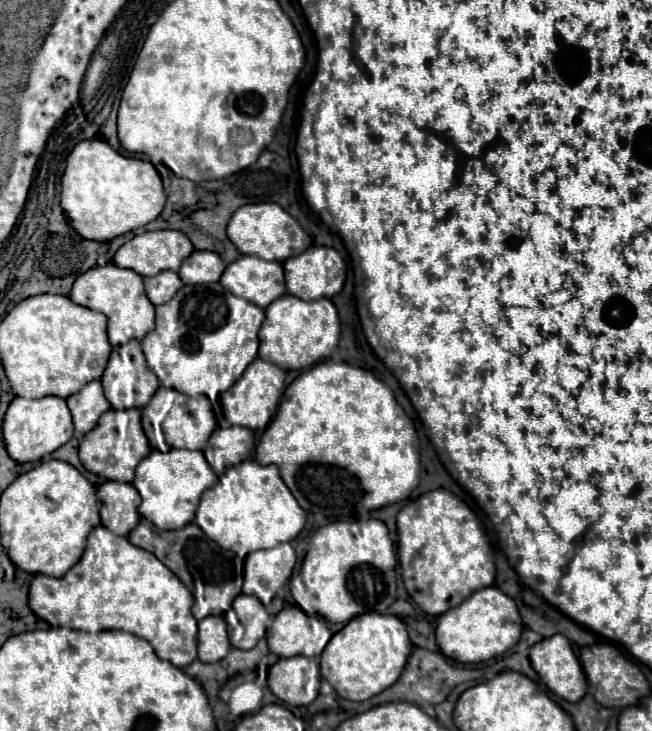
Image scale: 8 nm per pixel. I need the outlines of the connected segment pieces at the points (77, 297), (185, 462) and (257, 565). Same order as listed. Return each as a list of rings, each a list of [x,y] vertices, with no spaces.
[[[116,264],[90,268],[88,272],[84,272],[84,276],[76,278],[76,284],[70,292],[70,300],[84,308],[106,314],[108,338],[112,346],[126,344],[132,338],[142,340],[154,328],[154,306],[144,292],[142,276],[128,268],[118,268]]]
[[[176,450],[170,452],[150,452],[138,466],[134,486],[142,496],[140,514],[150,520],[160,530],[176,530],[184,528],[194,520],[194,512],[198,508],[200,496],[206,488],[216,484],[218,476],[208,466],[206,458],[198,450]]]
[[[278,544],[270,550],[256,550],[244,562],[244,594],[256,596],[264,606],[270,604],[274,594],[286,584],[296,562],[290,544]]]

